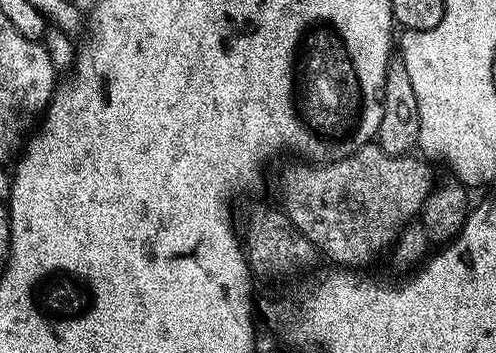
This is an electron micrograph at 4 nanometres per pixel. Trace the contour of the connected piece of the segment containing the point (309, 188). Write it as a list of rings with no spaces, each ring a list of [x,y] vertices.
[[[369,143],[340,161],[304,163],[301,169],[292,165],[280,177],[283,212],[288,214],[293,227],[307,235],[317,254],[324,256],[325,253],[333,261],[333,266],[368,265],[379,253],[387,254],[391,250],[401,227],[424,208],[424,201],[434,188],[434,180],[431,171],[423,163],[419,156],[395,157],[382,151],[380,145]]]

